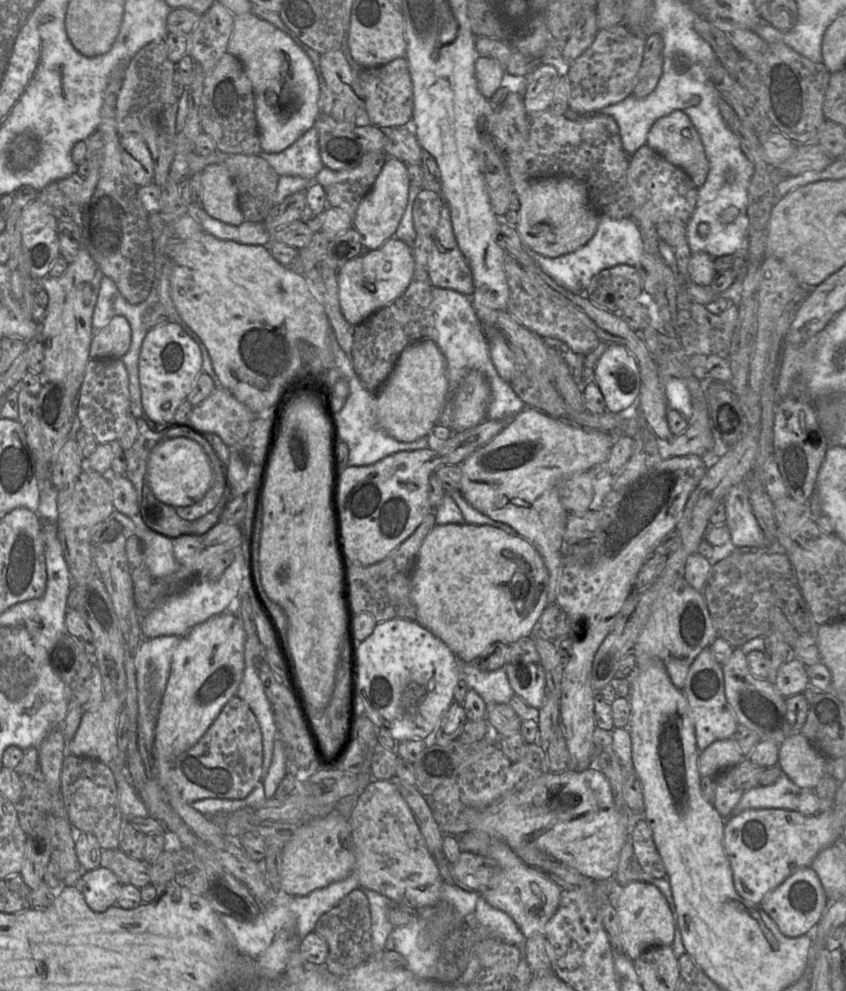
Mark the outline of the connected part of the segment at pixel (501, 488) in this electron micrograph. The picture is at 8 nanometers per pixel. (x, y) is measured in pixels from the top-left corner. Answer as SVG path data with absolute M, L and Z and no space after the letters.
M525 406L522 412L507 420L507 426L500 434L460 464L460 493L465 500L491 519L509 525L540 553L549 574L548 603L556 601L560 562L564 555L563 533L568 512L561 502L562 490L573 476L606 462L615 438L609 433L583 429Z

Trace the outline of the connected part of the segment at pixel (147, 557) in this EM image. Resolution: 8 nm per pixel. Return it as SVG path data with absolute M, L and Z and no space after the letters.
M139 515L131 517L135 523L135 529L122 530L125 538L132 535L138 536L143 542L144 562L153 578L162 578L175 572L179 564L173 554L173 539L151 530Z

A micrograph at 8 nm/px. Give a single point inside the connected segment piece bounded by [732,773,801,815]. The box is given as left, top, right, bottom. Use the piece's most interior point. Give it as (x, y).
(783, 794)

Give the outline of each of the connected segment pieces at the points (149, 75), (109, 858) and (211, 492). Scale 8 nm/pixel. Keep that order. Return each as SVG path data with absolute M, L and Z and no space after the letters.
M165 40L149 43L128 61L116 103L116 124L120 137L126 133L138 133L142 136L153 159L153 182L160 187L167 181L176 155L179 99L173 88L175 69L176 65L168 58Z
M120 848L102 849L101 866L109 868L122 885L131 884L141 889L151 884L151 864L143 859L138 860L127 856Z
M198 439L197 443L209 459L213 478L209 489L198 502L189 506L174 507L176 513L185 520L195 520L209 513L219 503L226 490L223 474L223 471L226 472L225 468L223 468L207 440Z

